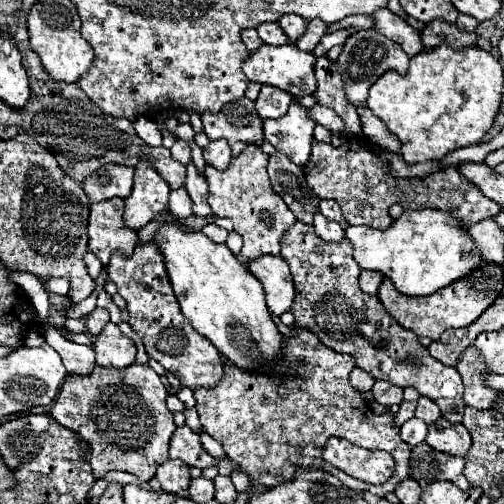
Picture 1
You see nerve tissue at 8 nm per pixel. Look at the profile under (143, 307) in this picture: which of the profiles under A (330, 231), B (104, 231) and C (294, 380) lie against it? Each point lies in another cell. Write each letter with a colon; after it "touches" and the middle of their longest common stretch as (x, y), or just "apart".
A: apart
B: touches (121, 252)
C: touches (220, 379)

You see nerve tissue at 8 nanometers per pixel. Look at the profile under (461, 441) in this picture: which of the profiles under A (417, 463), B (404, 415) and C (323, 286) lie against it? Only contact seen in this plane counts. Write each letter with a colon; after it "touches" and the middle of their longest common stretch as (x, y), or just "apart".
A: touches (442, 451)
B: apart
C: touches (450, 421)

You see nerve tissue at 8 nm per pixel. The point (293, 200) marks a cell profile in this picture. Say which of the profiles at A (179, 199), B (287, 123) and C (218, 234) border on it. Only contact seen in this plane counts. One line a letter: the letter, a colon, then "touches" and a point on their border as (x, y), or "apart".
A: apart
B: touches (289, 158)
C: apart

